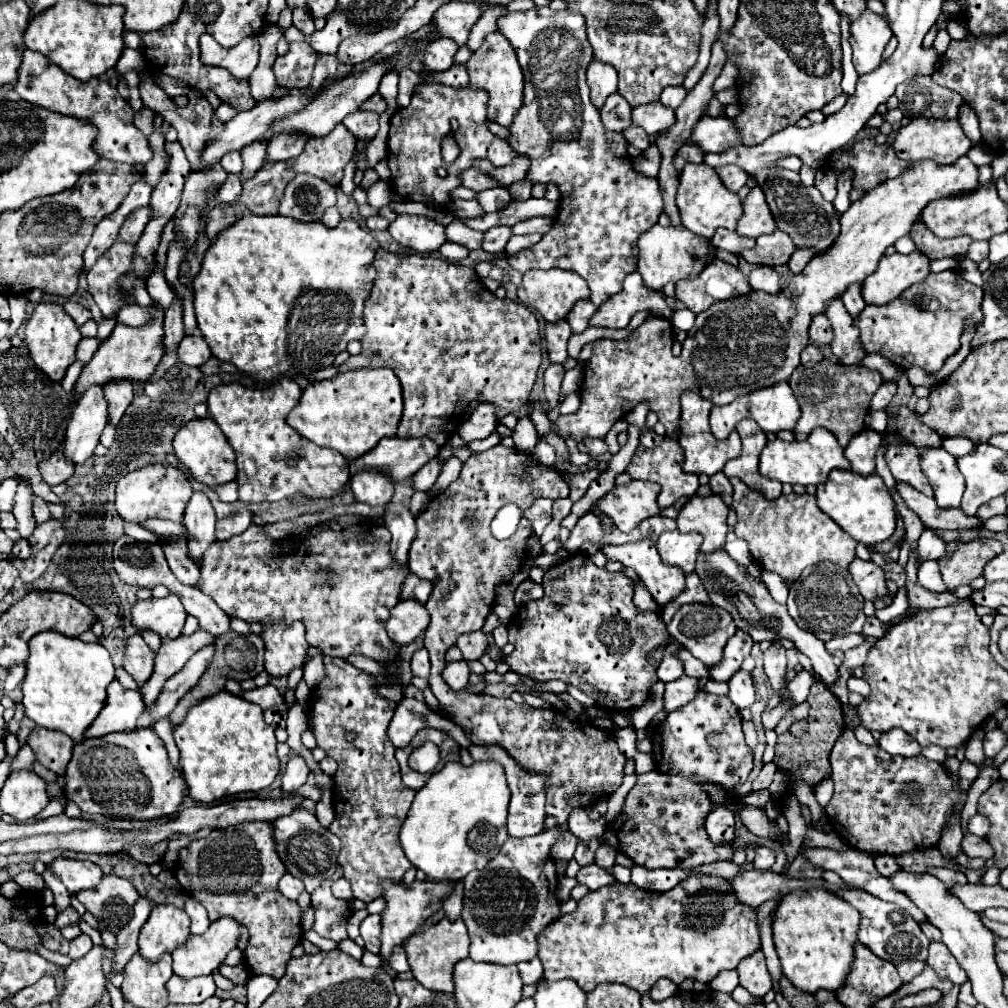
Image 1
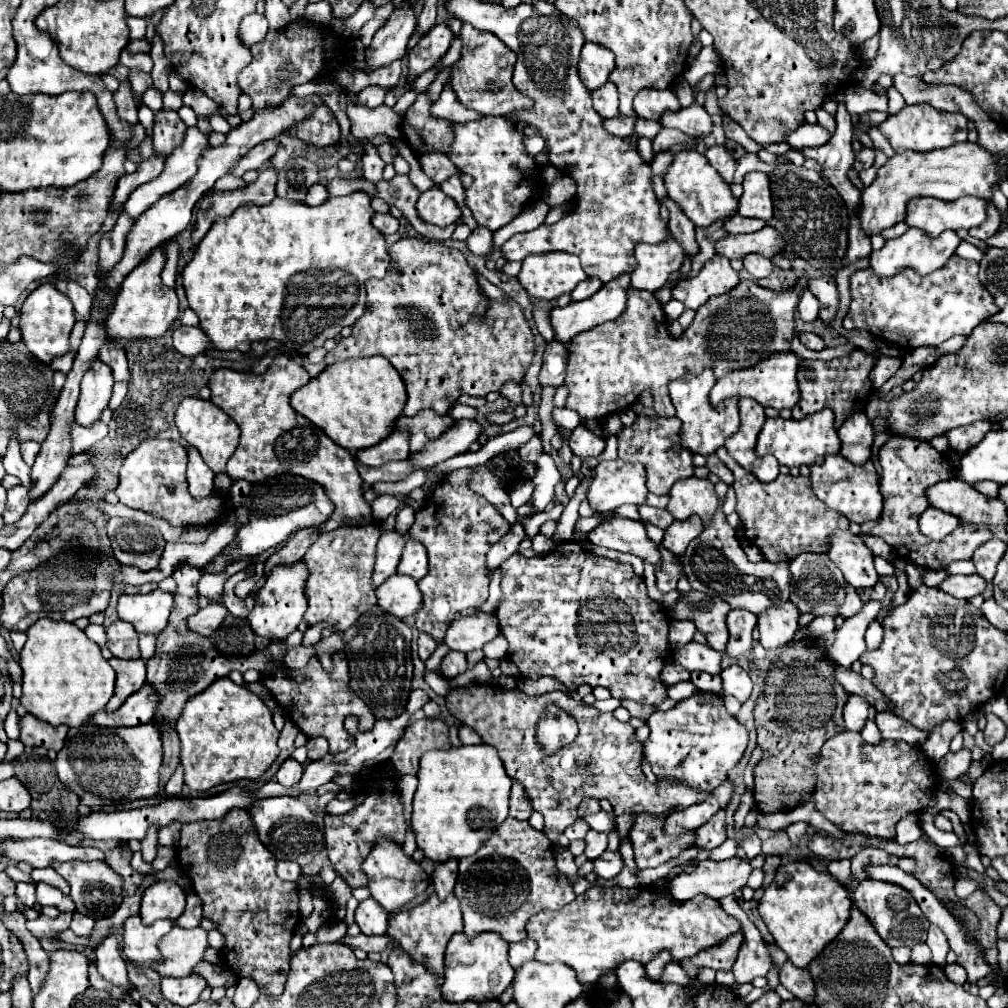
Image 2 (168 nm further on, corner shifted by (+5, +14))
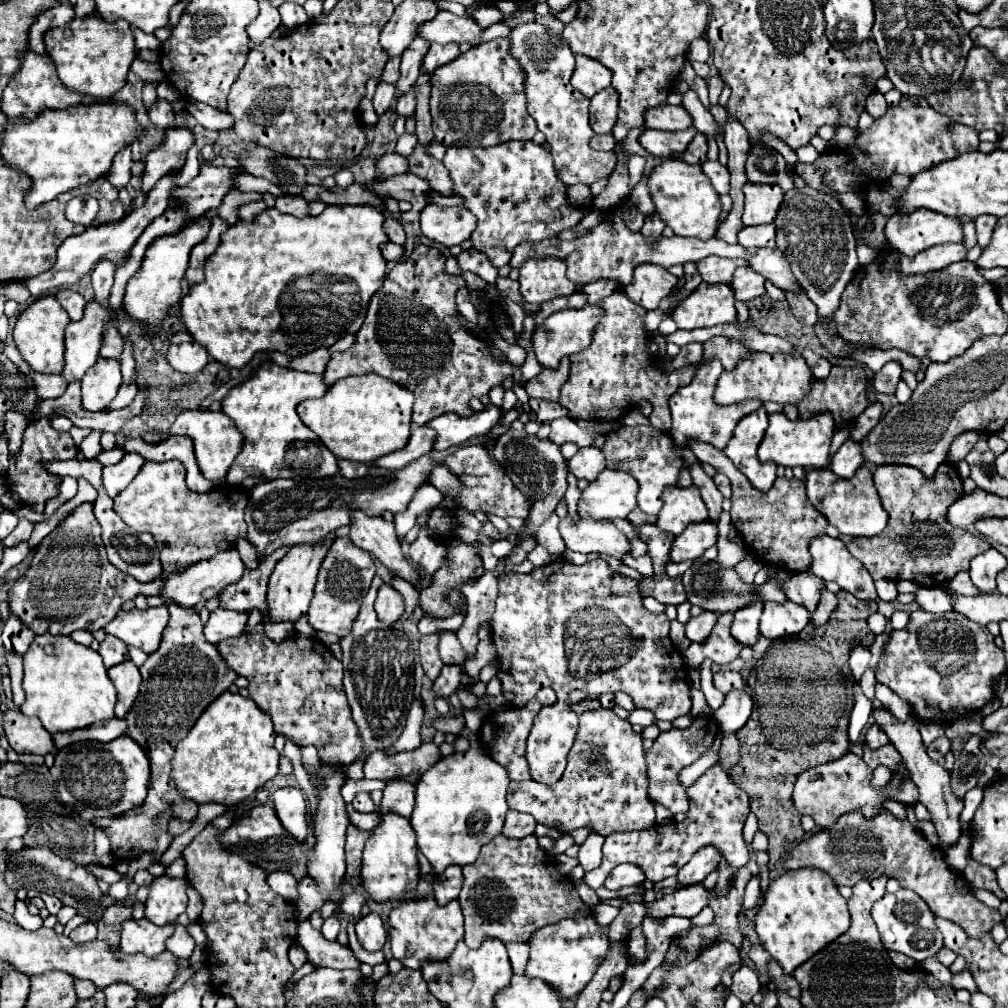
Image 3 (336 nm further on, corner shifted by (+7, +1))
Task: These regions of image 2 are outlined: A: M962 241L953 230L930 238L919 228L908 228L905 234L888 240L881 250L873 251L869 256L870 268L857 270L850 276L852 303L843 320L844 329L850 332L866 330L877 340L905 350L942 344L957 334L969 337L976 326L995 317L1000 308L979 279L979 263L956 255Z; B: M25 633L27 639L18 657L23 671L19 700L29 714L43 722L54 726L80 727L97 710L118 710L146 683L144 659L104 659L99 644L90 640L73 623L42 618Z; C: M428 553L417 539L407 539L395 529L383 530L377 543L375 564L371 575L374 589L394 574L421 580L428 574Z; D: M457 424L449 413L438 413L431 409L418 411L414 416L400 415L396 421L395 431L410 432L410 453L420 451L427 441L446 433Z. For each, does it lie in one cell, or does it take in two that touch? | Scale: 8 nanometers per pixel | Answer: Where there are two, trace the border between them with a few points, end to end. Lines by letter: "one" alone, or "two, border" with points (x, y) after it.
A: two, border (955, 253), (943, 266), (927, 274), (904, 268), (885, 276), (877, 275), (870, 267)
B: two, border (107, 660), (116, 677), (113, 693), (105, 708)
C: two, border (407, 539), (402, 547), (396, 566), (397, 572)
D: one

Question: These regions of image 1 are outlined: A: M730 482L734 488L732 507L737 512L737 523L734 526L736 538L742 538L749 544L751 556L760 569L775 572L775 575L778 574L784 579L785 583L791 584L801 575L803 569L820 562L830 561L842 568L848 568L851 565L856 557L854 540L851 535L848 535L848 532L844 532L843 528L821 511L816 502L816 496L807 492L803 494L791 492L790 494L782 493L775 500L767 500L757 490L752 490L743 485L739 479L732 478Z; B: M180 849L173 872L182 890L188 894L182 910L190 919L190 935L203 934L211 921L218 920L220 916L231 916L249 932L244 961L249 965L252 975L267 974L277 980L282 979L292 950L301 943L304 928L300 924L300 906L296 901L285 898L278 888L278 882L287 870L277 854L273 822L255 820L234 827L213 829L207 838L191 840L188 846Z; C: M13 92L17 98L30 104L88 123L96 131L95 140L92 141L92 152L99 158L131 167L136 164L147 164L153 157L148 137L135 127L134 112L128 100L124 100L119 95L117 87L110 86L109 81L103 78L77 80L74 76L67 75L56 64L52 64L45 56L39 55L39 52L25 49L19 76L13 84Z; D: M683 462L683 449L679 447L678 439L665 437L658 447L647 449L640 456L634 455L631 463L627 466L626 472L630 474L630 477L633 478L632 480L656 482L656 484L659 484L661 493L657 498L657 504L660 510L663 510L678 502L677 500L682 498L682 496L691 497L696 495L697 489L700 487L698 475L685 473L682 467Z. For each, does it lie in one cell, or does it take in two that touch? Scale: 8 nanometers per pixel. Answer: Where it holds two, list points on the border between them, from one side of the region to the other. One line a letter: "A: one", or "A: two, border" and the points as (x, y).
A: one
B: two, border (188, 895), (194, 897), (203, 906), (210, 921)
C: one
D: one

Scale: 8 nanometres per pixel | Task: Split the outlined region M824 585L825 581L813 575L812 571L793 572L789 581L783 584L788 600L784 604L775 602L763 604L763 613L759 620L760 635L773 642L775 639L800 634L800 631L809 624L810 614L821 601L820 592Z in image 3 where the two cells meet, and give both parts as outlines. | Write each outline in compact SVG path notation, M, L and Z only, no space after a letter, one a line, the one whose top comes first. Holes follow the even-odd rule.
M809 570L793 572L789 581L783 584L788 600L807 608L809 614L819 605L824 585L825 581Z
M786 600L784 604L768 602L763 604L763 613L759 620L759 633L769 641L800 634L809 624L810 614L807 608Z

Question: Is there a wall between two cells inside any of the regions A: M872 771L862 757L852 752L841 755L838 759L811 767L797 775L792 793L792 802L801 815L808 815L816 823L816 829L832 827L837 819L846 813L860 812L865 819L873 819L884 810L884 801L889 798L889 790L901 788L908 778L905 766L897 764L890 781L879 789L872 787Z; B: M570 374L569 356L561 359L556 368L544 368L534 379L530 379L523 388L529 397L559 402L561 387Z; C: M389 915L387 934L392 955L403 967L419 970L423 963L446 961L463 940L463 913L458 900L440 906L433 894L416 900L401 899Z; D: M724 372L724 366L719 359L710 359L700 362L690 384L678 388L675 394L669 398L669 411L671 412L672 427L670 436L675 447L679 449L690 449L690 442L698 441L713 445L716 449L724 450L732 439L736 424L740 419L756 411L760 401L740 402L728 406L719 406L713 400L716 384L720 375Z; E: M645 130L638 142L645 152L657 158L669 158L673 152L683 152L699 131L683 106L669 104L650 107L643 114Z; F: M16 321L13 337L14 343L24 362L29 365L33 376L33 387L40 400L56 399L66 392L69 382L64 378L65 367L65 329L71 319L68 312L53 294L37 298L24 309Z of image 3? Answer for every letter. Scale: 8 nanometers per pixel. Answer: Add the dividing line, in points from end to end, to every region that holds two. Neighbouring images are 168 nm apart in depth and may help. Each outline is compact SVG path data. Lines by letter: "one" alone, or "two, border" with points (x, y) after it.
A: one
B: one
C: one
D: one
E: two, border (692, 126), (681, 130), (645, 128)
F: two, border (32, 372), (47, 373), (61, 374)

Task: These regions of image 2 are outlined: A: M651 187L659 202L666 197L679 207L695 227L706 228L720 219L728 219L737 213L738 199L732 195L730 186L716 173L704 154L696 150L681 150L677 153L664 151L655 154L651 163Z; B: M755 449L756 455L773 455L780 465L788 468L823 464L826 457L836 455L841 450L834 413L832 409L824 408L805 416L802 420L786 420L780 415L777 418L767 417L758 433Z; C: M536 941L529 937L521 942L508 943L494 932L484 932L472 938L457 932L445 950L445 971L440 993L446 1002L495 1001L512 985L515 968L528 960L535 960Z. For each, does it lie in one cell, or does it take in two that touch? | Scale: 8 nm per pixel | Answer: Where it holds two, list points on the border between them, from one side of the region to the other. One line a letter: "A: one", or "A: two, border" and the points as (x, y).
A: two, border (674, 154), (662, 178), (667, 196)
B: one
C: two, border (509, 943), (507, 951), (508, 962), (514, 968)

